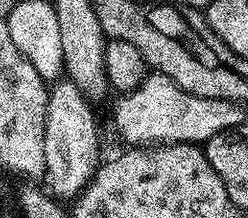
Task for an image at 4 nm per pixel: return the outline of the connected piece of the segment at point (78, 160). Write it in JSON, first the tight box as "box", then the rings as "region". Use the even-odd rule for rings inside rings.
{"box":[42,82,102,202],"region":[[[56,82],[51,85],[46,106],[46,166],[42,180],[43,183],[48,183],[47,191],[61,202],[79,197],[102,163],[100,132],[96,129],[96,116],[92,113],[92,108],[93,105],[80,93],[78,86],[67,82]]]}

